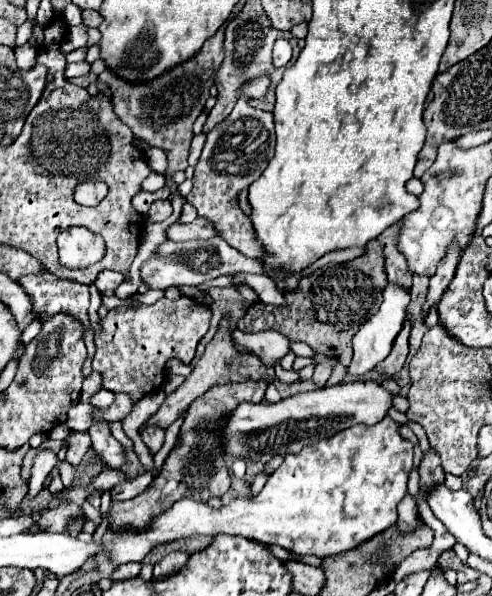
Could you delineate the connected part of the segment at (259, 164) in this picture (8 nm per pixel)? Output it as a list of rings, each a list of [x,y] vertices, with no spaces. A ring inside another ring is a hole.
[[[238,100],[232,114],[208,132],[206,146],[194,168],[192,192],[186,196],[186,202],[196,208],[198,216],[212,222],[220,232],[220,238],[224,238],[232,248],[248,258],[258,258],[262,248],[254,238],[248,216],[238,206],[238,192],[248,188],[264,172],[270,158],[274,156],[274,144],[276,136],[272,112],[252,108],[248,102]]]

